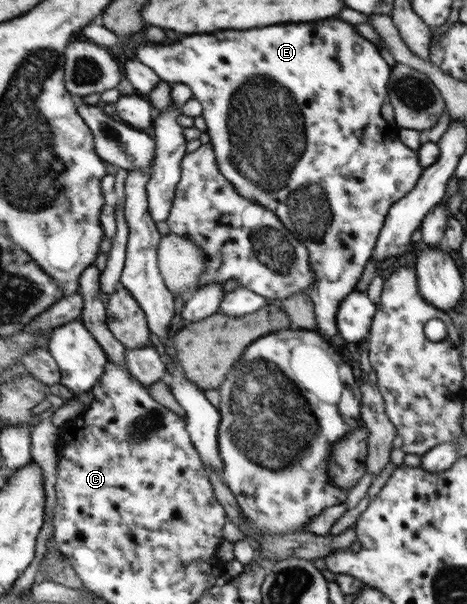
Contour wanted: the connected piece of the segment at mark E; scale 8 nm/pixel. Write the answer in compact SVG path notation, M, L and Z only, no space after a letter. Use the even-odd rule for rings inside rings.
M327 18L327 22L299 22L299 24L281 24L281 26L263 26L263 28L251 28L251 30L219 30L211 34L199 34L199 36L184 35L185 38L175 40L173 44L141 43L132 48L133 59L148 66L161 81L166 83L186 84L192 97L202 106L201 118L205 122L205 130L209 136L209 144L215 158L217 171L232 184L235 193L243 198L251 198L252 202L259 202L267 210L275 215L285 224L288 231L291 231L299 242L306 246L308 257L310 258L310 269L315 276L315 283L310 288L312 305L314 306L314 319L317 328L316 332L323 334L327 342L333 340L335 334L339 334L336 326L338 306L341 300L351 291L355 290L357 281L364 269L365 263L370 260L374 252L378 234L389 216L390 207L395 202L406 197L410 190L421 179L421 164L418 163L416 151L411 150L401 140L397 140L397 128L385 122L379 116L379 106L383 102L385 86L389 80L389 66L385 60L379 56L377 48L361 38L354 29L354 25L343 22L341 18ZM307 186L317 186L319 192L313 192L313 204L311 204L311 192L307 192Z

